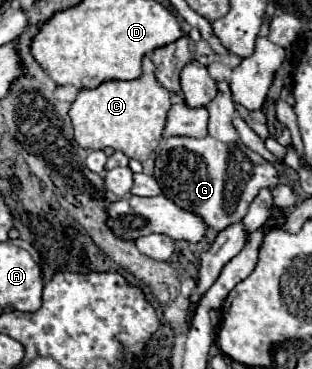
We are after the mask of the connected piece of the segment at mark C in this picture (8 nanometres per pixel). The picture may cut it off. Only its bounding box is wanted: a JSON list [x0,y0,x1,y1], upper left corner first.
[69,57,171,163]

